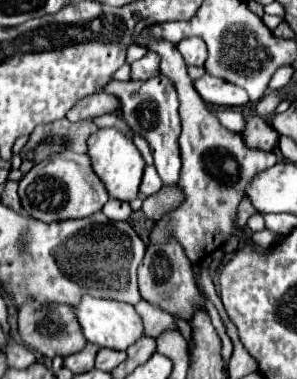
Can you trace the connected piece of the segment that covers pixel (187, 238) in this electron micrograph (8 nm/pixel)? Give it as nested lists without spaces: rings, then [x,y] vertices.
[[[150,37],[146,49],[160,55],[160,73],[166,75],[178,93],[180,99],[180,157],[182,157],[182,173],[178,187],[184,193],[184,201],[168,211],[152,229],[150,243],[162,245],[168,241],[178,241],[192,263],[200,263],[214,249],[222,247],[232,235],[238,233],[236,227],[236,209],[242,201],[248,183],[256,173],[270,169],[278,163],[272,151],[252,151],[238,133],[228,131],[220,125],[218,117],[206,107],[202,97],[192,87],[192,79],[186,73],[186,63],[180,57],[180,51],[170,41],[160,41]]]

